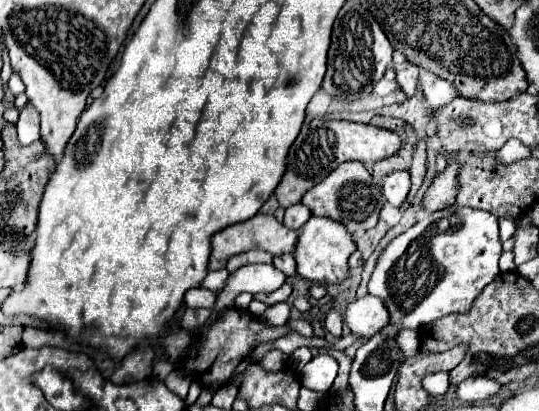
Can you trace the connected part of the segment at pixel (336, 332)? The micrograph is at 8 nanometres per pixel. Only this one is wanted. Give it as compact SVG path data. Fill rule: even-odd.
M332 310L324 320L325 329L336 337L342 336L343 316L337 311Z

